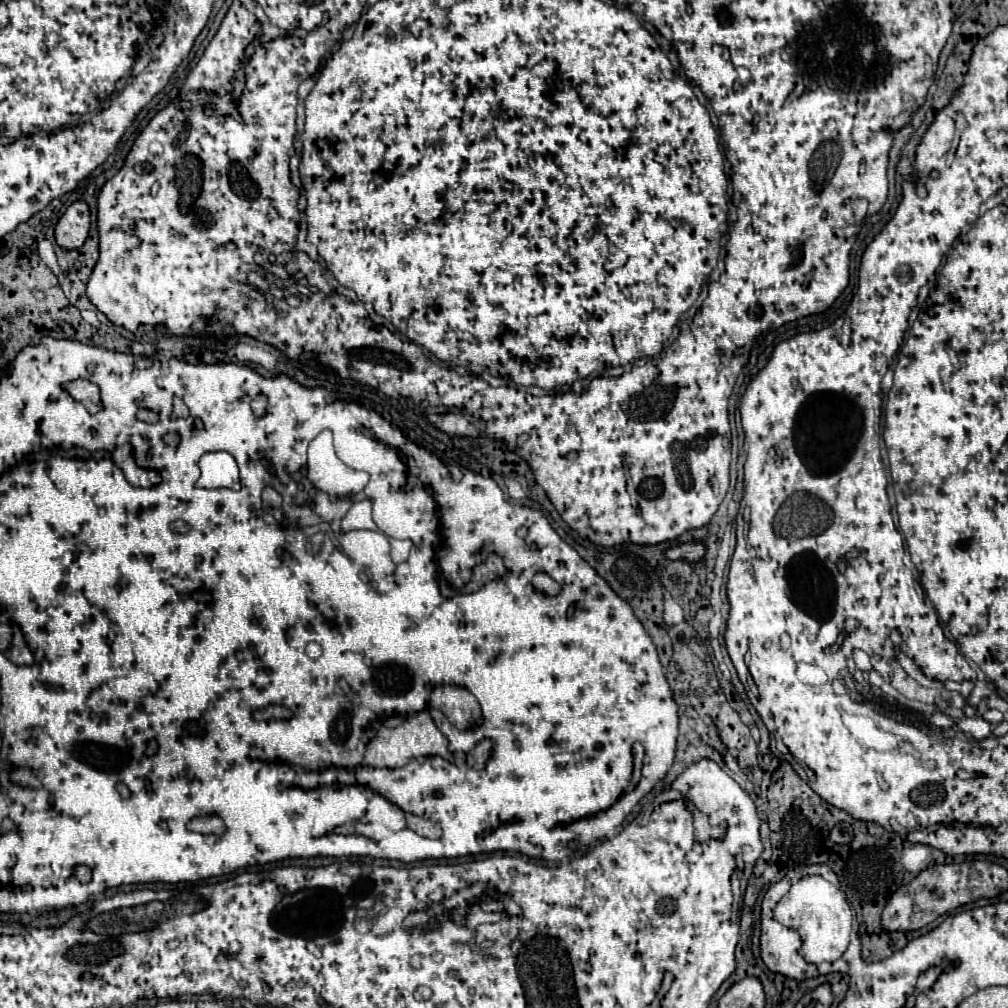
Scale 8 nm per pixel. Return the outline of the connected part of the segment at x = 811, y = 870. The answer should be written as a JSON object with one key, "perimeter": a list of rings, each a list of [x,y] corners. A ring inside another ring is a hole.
{"perimeter":[[[806,865],[806,867],[795,867],[789,869],[786,875],[782,877],[778,883],[774,883],[774,885],[766,891],[766,895],[764,895],[764,899],[762,899],[760,957],[762,957],[764,965],[766,965],[770,971],[780,973],[780,975],[790,977],[790,979],[794,979],[796,981],[804,981],[806,979],[813,978],[813,975],[818,977],[818,975],[820,975],[820,967],[818,967],[818,965],[808,965],[808,963],[804,963],[804,959],[802,959],[799,954],[799,949],[802,946],[800,935],[796,935],[796,931],[792,931],[792,929],[788,929],[788,927],[780,925],[780,923],[776,923],[776,921],[772,919],[772,911],[774,911],[776,903],[782,899],[782,895],[786,895],[786,893],[788,893],[790,885],[792,885],[792,883],[796,883],[796,881],[798,881],[800,877],[804,877],[804,875],[820,875],[820,877],[824,877],[824,879],[828,879],[830,883],[838,885],[838,877],[836,877],[836,873],[834,873],[828,865]]]}

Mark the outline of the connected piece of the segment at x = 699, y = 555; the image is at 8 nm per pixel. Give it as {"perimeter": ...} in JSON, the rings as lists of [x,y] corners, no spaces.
{"perimeter":[[[690,541],[682,543],[678,547],[672,547],[666,551],[666,557],[672,561],[686,561],[686,563],[698,563],[706,555],[706,545],[702,541]]]}

